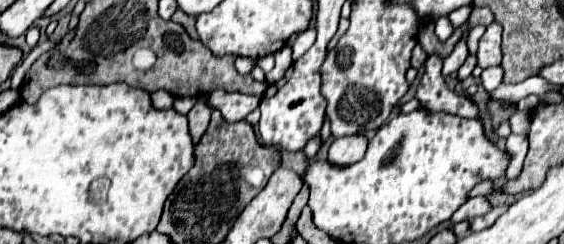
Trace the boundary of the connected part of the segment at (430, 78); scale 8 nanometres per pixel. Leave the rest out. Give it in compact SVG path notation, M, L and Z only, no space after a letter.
M430 53L424 65L424 73L420 77L420 85L416 89L416 99L420 101L420 107L426 109L428 113L450 113L450 115L460 115L460 117L474 117L478 115L476 105L462 93L454 93L451 91L446 83L445 78L441 74L442 59L436 54Z

